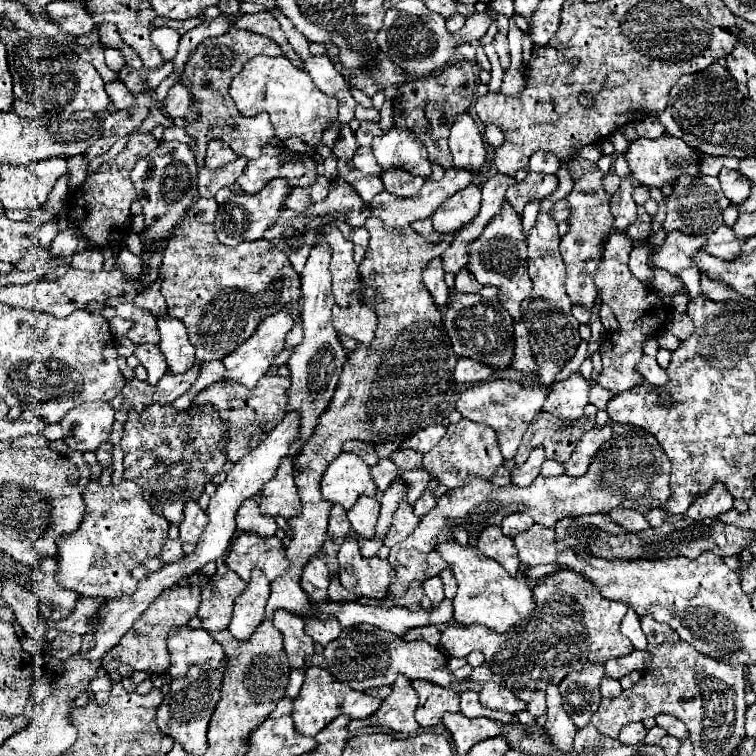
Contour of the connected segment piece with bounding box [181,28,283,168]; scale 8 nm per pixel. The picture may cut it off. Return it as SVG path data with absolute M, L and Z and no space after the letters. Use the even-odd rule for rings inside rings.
M233 28L231 32L217 36L217 38L207 38L199 44L199 48L191 54L191 60L187 60L183 68L181 80L191 88L193 92L193 106L189 108L189 114L185 116L187 120L187 134L197 140L195 146L195 160L197 166L203 166L205 160L205 146L209 140L223 140L227 142L237 154L257 158L261 154L261 148L267 146L275 138L275 130L269 122L267 114L259 116L243 116L237 112L235 104L231 104L229 96L229 84L235 74L241 72L241 68L255 56L281 56L281 48L269 40L267 36L253 34L249 30L239 30Z

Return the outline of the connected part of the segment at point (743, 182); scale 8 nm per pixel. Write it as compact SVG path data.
M723 168L719 172L719 180L721 180L721 188L725 192L725 196L731 200L731 204L743 204L749 198L751 192L751 180L747 180L739 170L727 170Z

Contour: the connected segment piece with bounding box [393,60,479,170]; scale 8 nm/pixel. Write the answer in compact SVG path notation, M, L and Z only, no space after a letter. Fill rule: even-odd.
M459 60L457 64L447 66L441 74L430 76L425 79L413 79L399 86L397 96L393 100L395 108L395 126L411 130L427 148L427 152L433 158L433 164L443 166L445 170L451 168L451 152L447 146L449 128L459 112L465 112L473 96L477 92L479 83L475 68L467 60ZM457 72L457 74L455 74Z

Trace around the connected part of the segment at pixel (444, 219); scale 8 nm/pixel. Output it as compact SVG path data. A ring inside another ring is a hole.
M469 184L467 188L459 190L459 194L451 196L451 200L443 202L433 218L433 228L439 234L453 234L457 232L467 220L473 220L479 214L479 202L481 202L481 188L475 184Z

